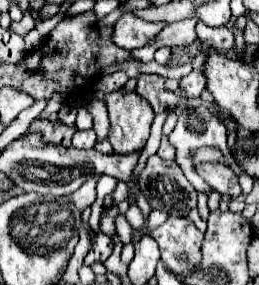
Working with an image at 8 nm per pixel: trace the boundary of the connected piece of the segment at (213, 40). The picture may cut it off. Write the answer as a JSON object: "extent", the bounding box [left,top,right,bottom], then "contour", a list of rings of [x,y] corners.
{"extent":[196,22,234,52],"contour":[[[198,22],[196,26],[196,34],[202,42],[206,42],[212,50],[222,50],[228,52],[230,48],[234,48],[234,32],[226,26],[222,28],[210,28],[204,22]]]}

